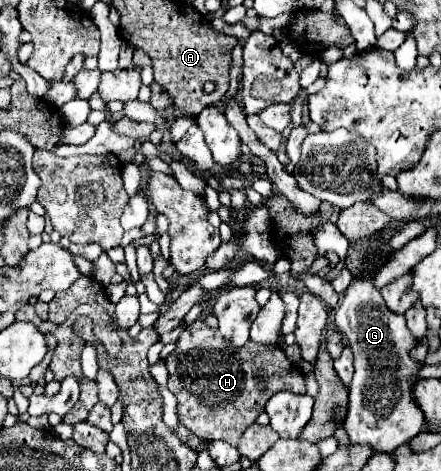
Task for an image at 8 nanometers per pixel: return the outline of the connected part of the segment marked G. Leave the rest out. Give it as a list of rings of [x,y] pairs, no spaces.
[[[355,280],[335,312],[337,328],[347,336],[355,356],[355,374],[349,386],[349,408],[345,430],[355,444],[367,444],[377,454],[393,454],[397,446],[417,436],[423,428],[423,414],[411,400],[413,376],[419,368],[409,358],[409,350],[417,344],[405,324],[405,316],[393,314],[369,280]]]

